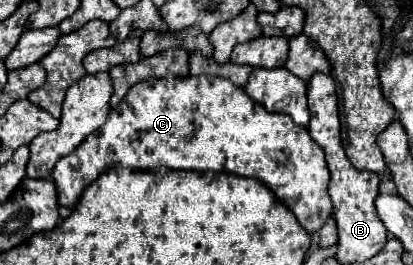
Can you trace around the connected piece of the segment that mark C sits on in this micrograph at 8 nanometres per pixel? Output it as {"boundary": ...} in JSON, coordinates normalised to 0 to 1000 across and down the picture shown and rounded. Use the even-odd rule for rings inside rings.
{"boundary":[[[390,291],[356,298],[337,321],[322,321],[298,366],[298,381],[269,411],[249,479],[240,479],[201,547],[177,577],[153,592],[128,638],[128,683],[138,698],[143,774],[182,781],[201,713],[230,683],[259,630],[293,623],[317,638],[477,638],[477,645],[554,645],[569,660],[598,660],[637,683],[719,819],[719,834],[753,879],[772,872],[792,819],[806,796],[801,743],[792,728],[797,638],[787,615],[782,562],[748,517],[743,479],[714,472],[690,426],[651,426],[598,366],[593,336],[559,321],[559,306],[535,291]],[[448,509],[462,509],[462,532],[448,532]]]}

